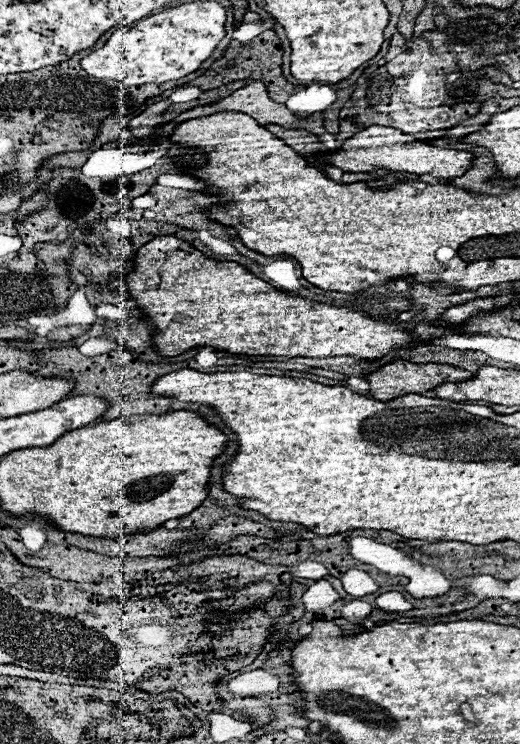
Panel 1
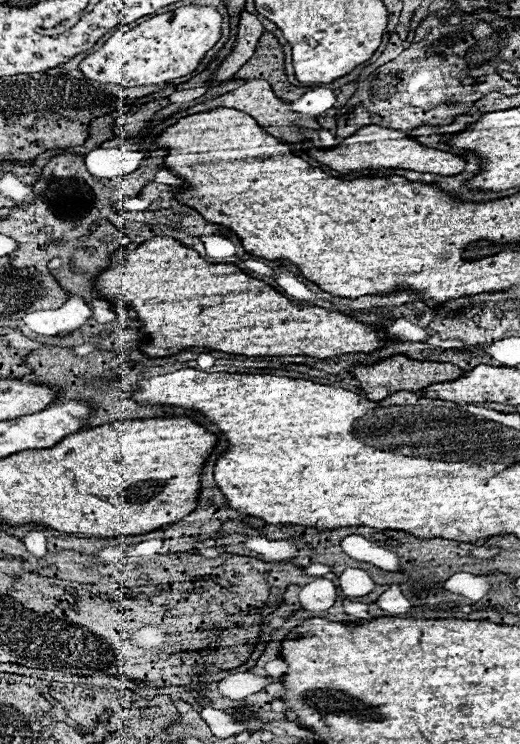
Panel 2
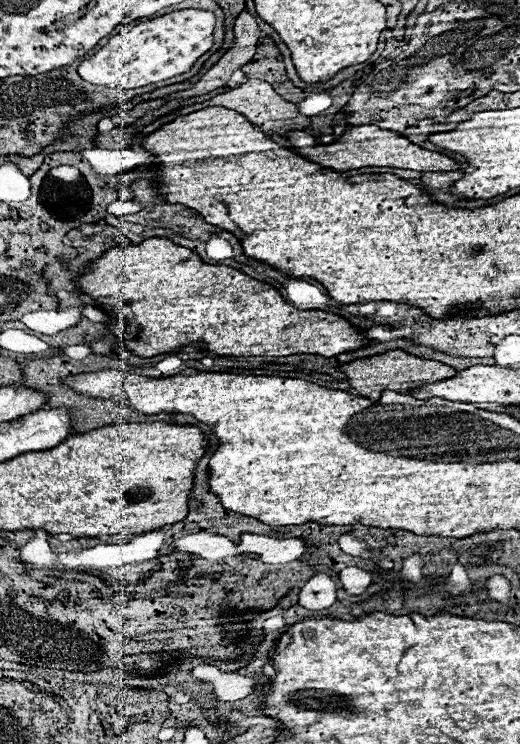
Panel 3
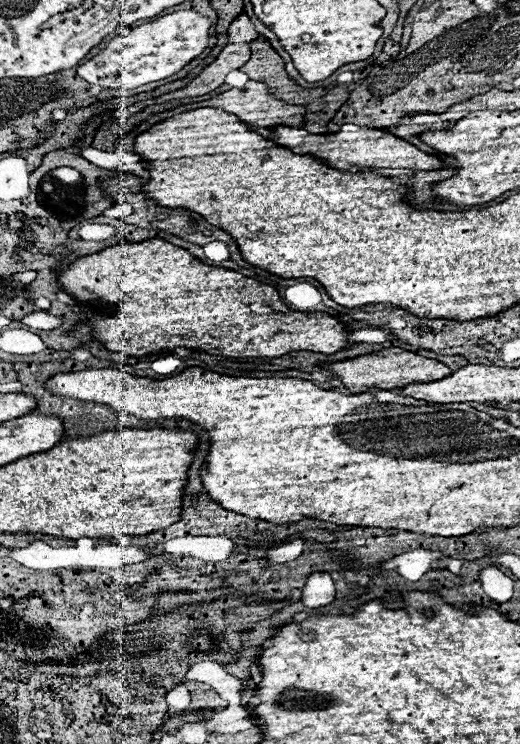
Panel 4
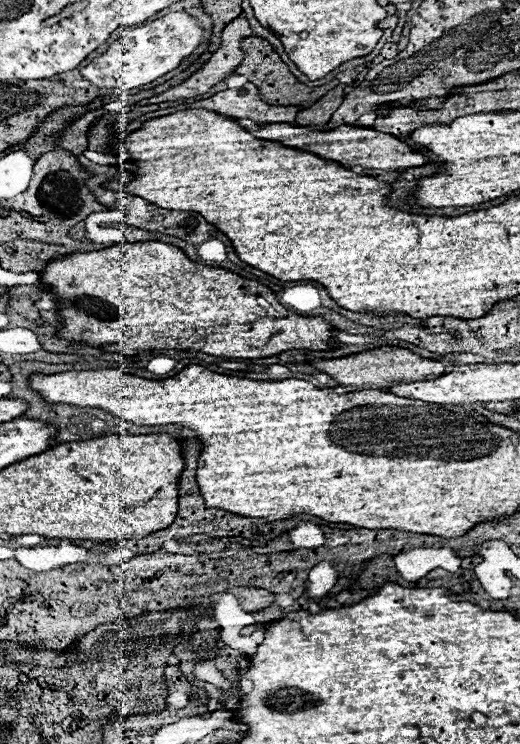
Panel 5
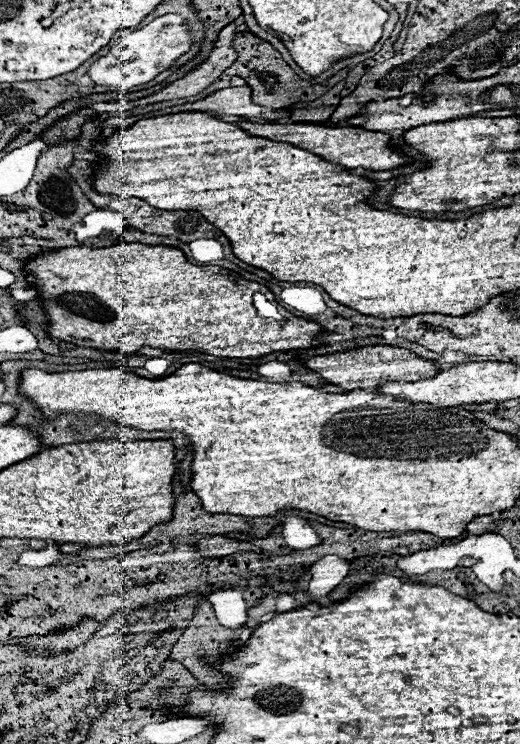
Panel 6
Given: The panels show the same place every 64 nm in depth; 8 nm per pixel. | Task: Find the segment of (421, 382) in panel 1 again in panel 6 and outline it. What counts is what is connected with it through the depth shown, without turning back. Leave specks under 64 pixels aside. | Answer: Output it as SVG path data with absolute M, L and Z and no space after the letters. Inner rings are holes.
M364 346L364 348L354 348L338 354L328 354L328 356L314 356L310 360L304 360L304 364L324 376L326 382L340 386L342 390L376 390L386 382L416 382L424 378L434 378L440 372L438 362L424 360L416 356L410 350L396 348L396 346Z

